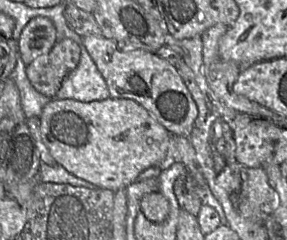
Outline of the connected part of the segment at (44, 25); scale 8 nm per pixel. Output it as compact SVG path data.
M34 17L23 28L17 40L20 60L28 65L48 53L56 41L57 32L50 19Z

